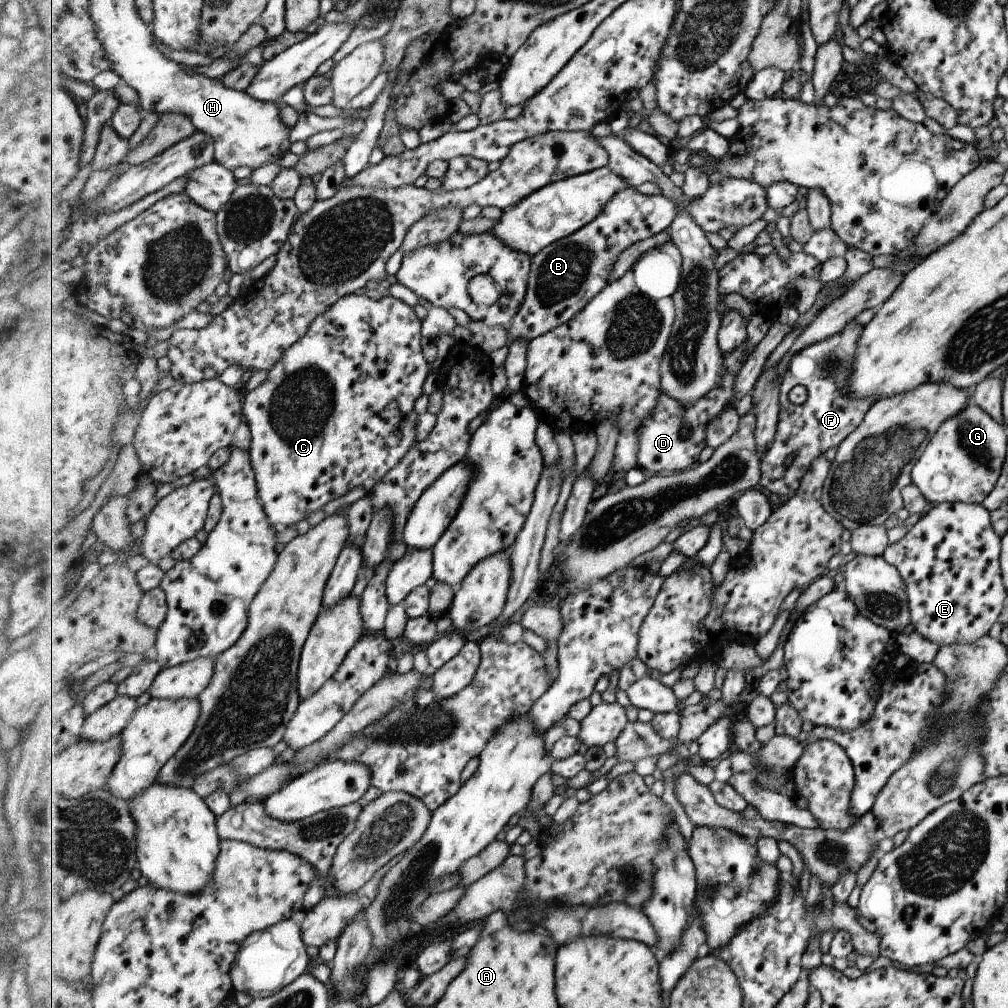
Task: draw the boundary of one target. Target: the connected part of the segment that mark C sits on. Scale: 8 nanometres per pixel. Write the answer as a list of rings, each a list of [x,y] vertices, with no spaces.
[[[357,292],[337,301],[325,314],[313,320],[307,334],[285,351],[280,362],[268,372],[264,383],[247,392],[245,397],[245,418],[250,426],[252,442],[250,454],[253,468],[256,470],[257,486],[260,489],[261,502],[265,504],[265,512],[269,516],[273,528],[278,531],[295,527],[297,522],[309,518],[317,510],[325,508],[331,500],[337,500],[349,490],[365,488],[369,494],[377,483],[395,469],[408,455],[409,450],[417,444],[417,412],[415,402],[423,396],[425,380],[431,372],[429,361],[425,360],[422,347],[422,320],[417,318],[413,307],[398,300],[394,294],[380,295],[377,300],[366,296],[365,292]]]

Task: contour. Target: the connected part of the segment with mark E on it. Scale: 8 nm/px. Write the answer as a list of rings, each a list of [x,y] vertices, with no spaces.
[[[941,503],[921,515],[904,536],[888,544],[881,558],[894,566],[905,584],[909,623],[925,640],[941,645],[969,644],[987,635],[1006,602],[1007,591],[999,570],[999,538],[991,528],[990,512],[978,504]]]

